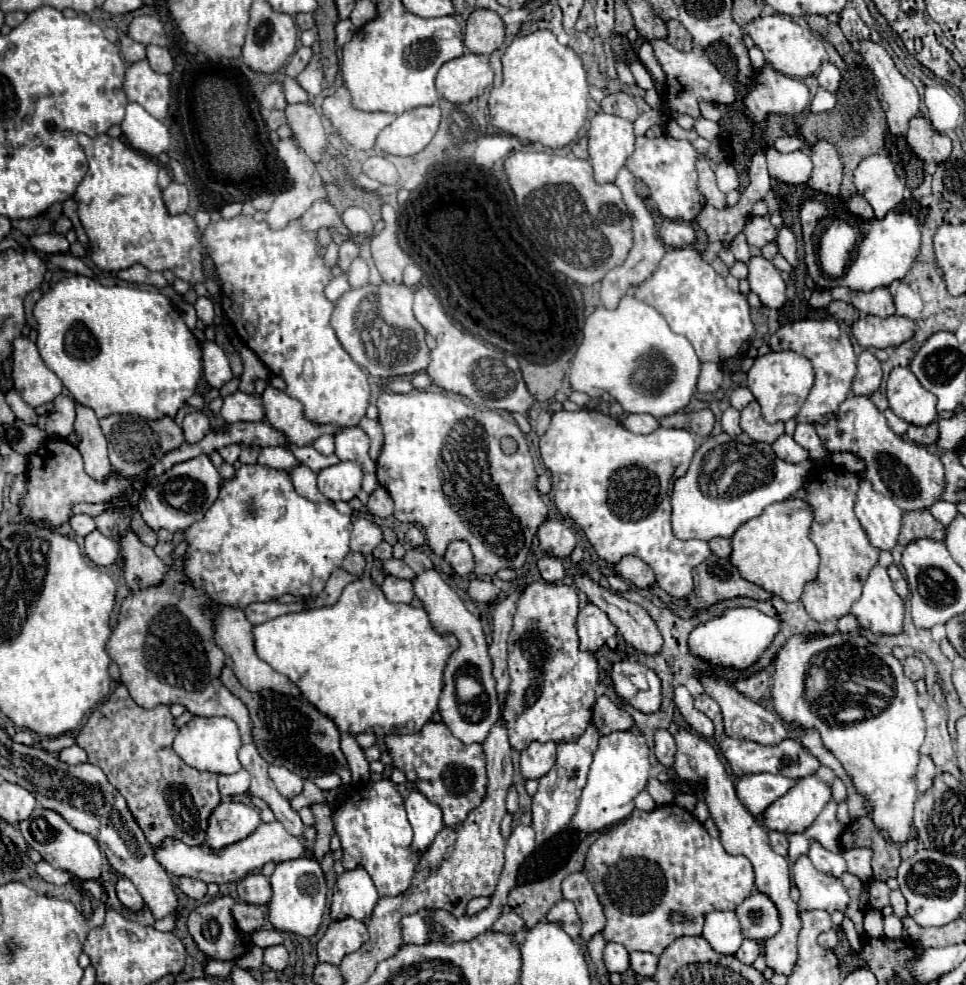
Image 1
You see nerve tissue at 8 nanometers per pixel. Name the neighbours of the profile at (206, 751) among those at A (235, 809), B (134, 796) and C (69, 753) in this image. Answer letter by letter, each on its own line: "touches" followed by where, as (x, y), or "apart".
A: apart
B: touches (184, 761)
C: apart

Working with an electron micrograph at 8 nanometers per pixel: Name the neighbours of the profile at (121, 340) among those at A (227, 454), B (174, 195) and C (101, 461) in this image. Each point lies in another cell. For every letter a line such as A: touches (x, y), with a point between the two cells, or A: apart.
A: apart
B: apart
C: touches (90, 409)

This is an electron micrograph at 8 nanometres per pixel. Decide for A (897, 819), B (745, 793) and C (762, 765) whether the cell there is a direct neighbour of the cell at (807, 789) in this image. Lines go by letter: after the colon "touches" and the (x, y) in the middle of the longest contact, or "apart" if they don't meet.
A: apart
B: touches (776, 799)
C: touches (805, 775)

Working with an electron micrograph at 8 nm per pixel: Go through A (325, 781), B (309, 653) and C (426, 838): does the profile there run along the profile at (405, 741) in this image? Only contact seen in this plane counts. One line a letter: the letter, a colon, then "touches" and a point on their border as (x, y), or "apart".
A: apart
B: touches (407, 733)
C: touches (432, 802)

